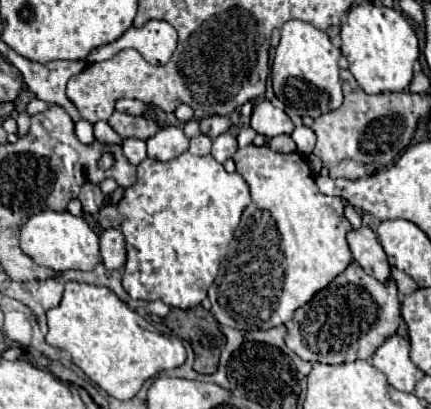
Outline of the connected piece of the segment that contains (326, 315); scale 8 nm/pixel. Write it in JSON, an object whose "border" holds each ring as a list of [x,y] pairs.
{"border":[[[352,261],[350,267],[340,273],[326,289],[322,289],[310,303],[300,307],[294,313],[294,319],[288,323],[286,333],[286,345],[304,361],[318,361],[318,363],[344,363],[344,361],[356,361],[356,359],[370,359],[374,351],[396,333],[400,323],[400,303],[398,303],[398,291],[396,283],[380,283],[378,279],[370,277],[362,271],[362,267]]]}

